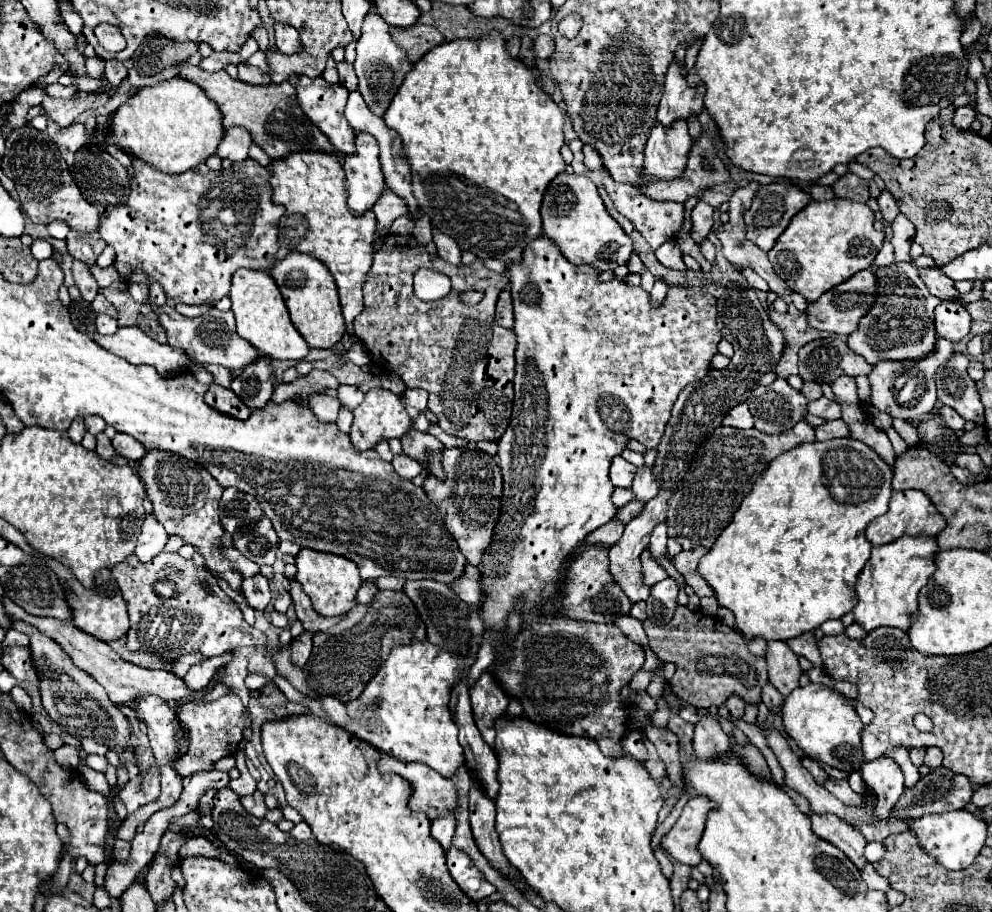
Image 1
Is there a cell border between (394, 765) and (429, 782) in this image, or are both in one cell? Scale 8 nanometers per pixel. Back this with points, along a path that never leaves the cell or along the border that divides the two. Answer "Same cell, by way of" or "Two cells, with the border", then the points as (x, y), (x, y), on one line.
Same cell, by way of (407, 773)

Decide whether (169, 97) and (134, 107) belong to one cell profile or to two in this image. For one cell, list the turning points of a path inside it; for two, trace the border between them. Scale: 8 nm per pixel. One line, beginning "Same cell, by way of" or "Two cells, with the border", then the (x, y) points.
Same cell, by way of (152, 106)

